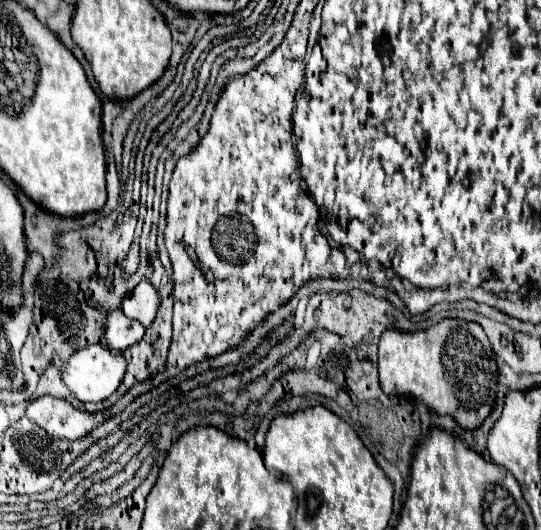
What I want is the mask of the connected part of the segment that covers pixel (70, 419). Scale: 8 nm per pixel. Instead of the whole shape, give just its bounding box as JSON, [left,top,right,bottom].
[27,396,115,440]

